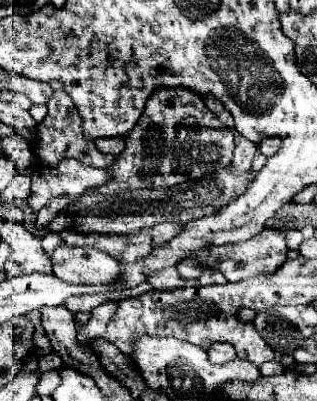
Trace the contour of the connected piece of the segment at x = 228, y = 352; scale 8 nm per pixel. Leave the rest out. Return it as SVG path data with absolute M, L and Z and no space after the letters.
M227 342L211 344L207 354L209 354L209 362L211 364L225 364L225 362L229 362L229 360L233 360L237 356L235 348L231 348L231 344L227 344Z

